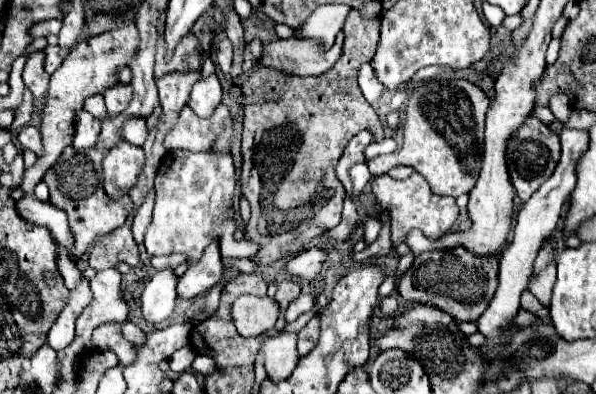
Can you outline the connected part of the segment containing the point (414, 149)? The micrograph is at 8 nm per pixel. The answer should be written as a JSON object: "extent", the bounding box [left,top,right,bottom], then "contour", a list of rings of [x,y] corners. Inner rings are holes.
{"extent":[367,79,489,197],"contour":[[[449,79],[419,83],[407,101],[401,151],[367,161],[371,175],[379,177],[391,167],[411,165],[419,175],[427,179],[435,195],[459,197],[463,193],[469,193],[475,187],[481,169],[487,107],[489,97],[469,81]]]}

